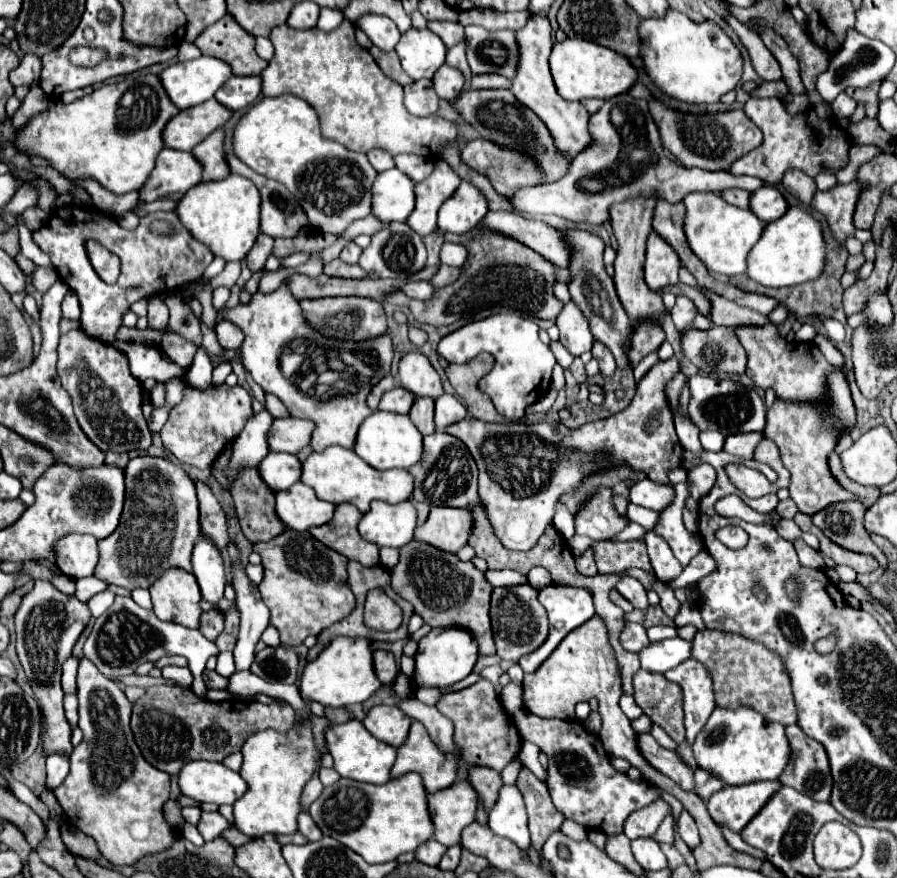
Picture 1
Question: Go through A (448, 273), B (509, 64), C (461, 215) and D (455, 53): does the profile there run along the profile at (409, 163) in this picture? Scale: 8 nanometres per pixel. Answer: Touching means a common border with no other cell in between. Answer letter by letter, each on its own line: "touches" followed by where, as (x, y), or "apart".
A: apart
B: apart
C: apart
D: apart

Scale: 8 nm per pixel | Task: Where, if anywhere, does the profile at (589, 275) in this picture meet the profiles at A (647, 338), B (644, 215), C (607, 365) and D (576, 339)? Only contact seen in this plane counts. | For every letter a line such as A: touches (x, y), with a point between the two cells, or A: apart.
A: touches (629, 357)
B: touches (621, 302)
C: touches (610, 351)
D: touches (586, 318)

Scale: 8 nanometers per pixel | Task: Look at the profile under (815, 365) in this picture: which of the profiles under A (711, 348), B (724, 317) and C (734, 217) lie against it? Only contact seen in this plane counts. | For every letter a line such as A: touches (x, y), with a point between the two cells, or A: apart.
A: touches (743, 347)
B: touches (753, 325)
C: apart

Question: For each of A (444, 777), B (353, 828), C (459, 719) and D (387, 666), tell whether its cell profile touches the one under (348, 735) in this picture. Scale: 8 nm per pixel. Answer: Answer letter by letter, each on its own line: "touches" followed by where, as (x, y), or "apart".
A: touches (393, 764)
B: touches (365, 782)
C: apart
D: apart

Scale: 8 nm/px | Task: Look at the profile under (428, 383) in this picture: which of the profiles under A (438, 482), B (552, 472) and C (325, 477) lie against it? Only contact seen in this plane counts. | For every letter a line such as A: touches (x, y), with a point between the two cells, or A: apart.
A: apart
B: apart
C: apart

